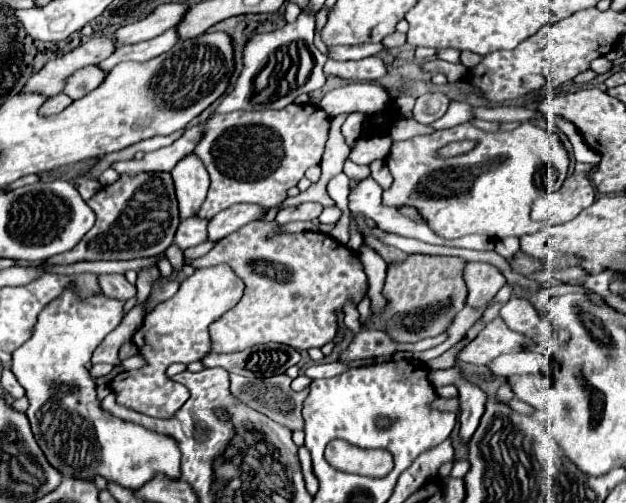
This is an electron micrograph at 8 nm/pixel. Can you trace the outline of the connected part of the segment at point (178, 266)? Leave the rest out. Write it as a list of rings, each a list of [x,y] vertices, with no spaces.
[[[172,244],[167,251],[165,251],[173,269],[181,271],[184,266],[183,251],[181,251],[177,245]]]

